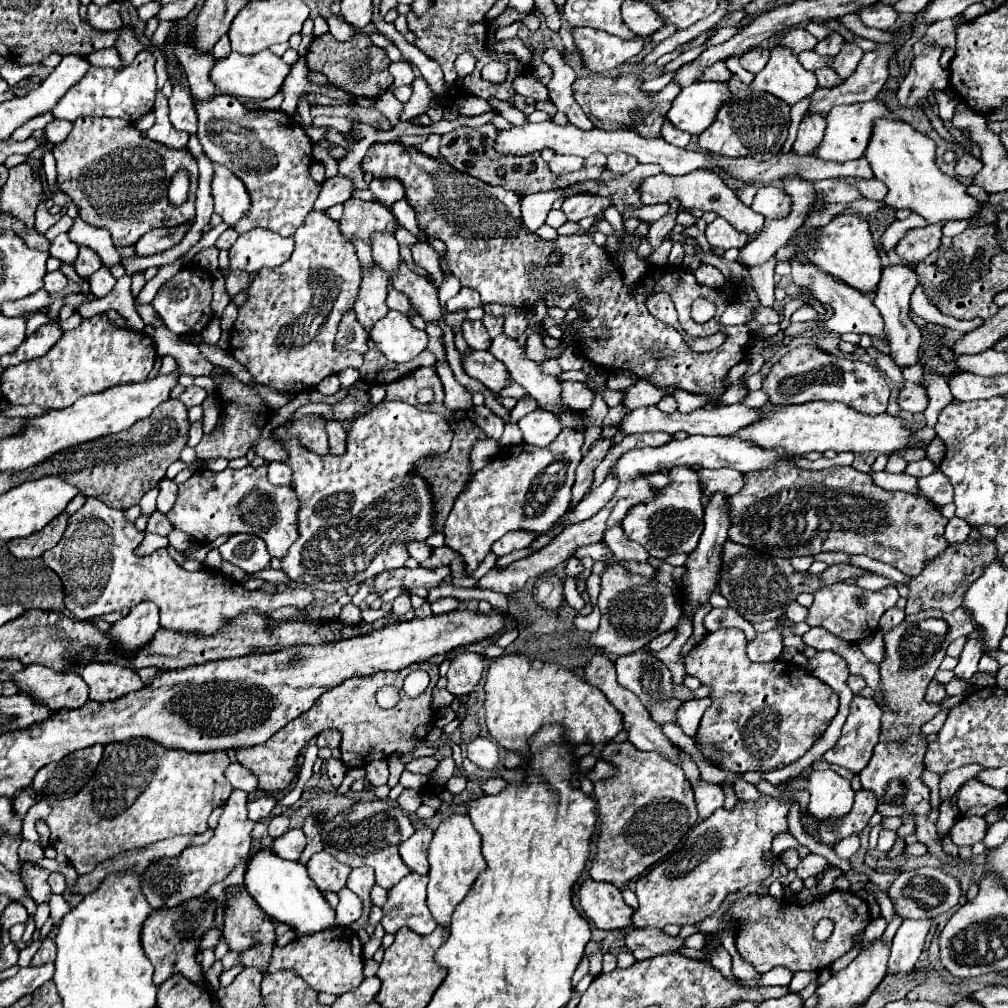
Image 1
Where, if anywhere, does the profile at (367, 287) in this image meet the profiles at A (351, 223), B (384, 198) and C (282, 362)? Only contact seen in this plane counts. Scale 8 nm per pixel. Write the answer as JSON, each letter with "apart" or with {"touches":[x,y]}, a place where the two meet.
{"A":"apart","B":"apart","C":{"touches":[359,289]}}

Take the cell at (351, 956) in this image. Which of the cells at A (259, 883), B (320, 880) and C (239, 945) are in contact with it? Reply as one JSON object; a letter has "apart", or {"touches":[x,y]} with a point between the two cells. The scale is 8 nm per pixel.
{"A":{"touches":[317,932]},"B":"apart","C":{"touches":[270,959]}}

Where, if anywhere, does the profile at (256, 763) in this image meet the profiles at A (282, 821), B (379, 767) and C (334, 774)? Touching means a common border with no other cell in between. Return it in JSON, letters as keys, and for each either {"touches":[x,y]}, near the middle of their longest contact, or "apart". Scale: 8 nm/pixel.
{"A":"apart","B":{"touches":[375,760]},"C":{"touches":[344,763]}}

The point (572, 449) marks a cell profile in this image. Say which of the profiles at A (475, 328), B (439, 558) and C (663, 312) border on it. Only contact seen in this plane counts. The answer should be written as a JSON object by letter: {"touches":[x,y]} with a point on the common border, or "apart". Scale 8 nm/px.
{"A":"apart","B":{"touches":[455,551]},"C":"apart"}

